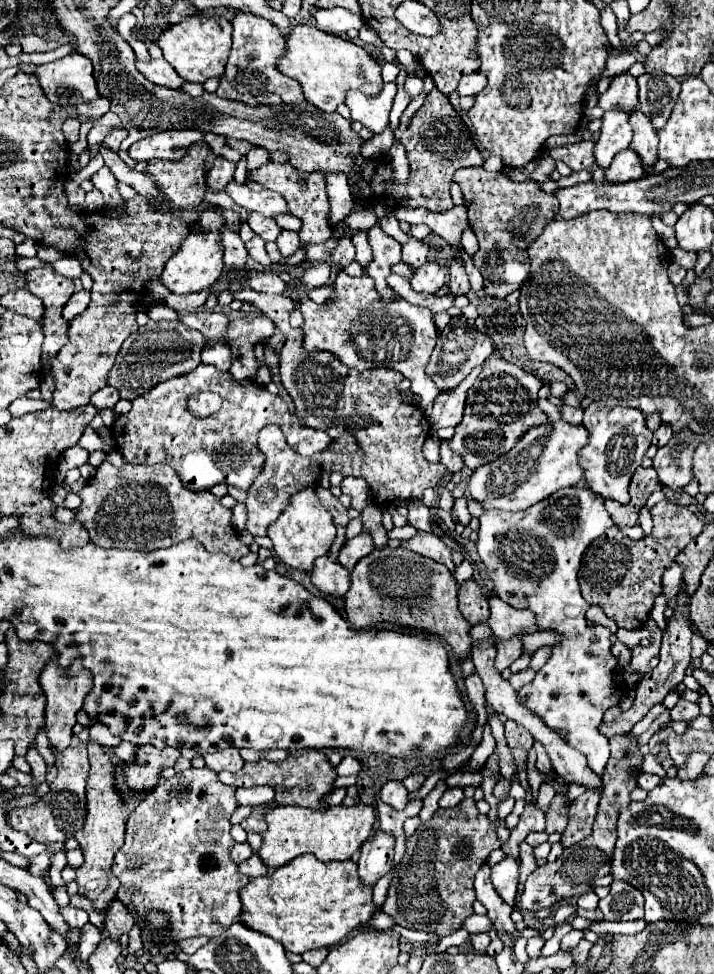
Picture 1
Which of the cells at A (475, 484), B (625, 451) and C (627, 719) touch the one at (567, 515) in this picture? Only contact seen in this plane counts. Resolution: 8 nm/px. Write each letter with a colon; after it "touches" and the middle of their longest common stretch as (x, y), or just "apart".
A: touches (535, 502)
B: touches (592, 491)
C: touches (601, 731)

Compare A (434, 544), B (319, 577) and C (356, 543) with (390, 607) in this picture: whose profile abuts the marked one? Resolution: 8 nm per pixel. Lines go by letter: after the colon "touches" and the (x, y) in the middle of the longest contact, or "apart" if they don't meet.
A: touches (428, 558)
B: touches (348, 585)
C: touches (361, 558)

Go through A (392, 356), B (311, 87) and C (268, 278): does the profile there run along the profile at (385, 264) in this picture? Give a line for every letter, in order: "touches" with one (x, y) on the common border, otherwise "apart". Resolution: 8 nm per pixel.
A: touches (377, 291)
B: apart
C: apart

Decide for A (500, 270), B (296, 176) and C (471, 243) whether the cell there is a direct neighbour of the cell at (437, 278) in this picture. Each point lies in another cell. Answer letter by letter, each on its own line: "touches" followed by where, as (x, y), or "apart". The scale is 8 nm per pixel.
A: apart
B: apart
C: apart

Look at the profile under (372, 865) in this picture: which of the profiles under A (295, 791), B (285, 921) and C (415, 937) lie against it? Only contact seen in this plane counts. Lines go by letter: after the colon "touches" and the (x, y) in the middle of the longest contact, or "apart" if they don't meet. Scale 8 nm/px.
A: apart
B: touches (361, 878)
C: apart

